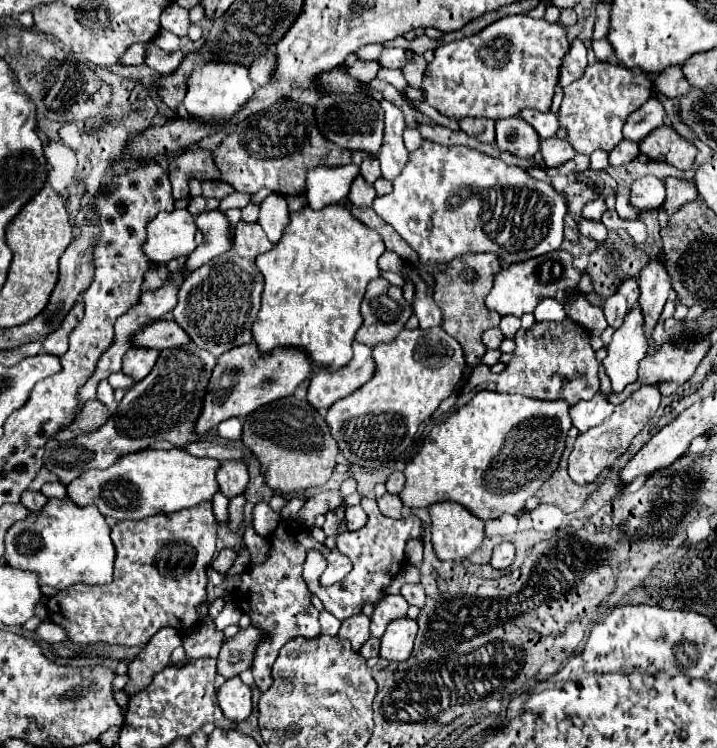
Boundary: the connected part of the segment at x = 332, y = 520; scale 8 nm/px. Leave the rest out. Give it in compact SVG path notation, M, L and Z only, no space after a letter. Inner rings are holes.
M328 511L326 513L326 523L324 523L324 533L326 533L326 537L334 537L336 535L336 531L338 531L338 527L340 527L340 523L342 523L342 519L338 519L336 515L334 515L334 511Z

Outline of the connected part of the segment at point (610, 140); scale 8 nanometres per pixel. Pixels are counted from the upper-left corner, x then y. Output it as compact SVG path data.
M598 61L586 67L586 73L576 83L564 87L564 101L558 109L560 125L568 131L566 141L584 155L590 155L596 149L612 151L624 137L622 127L630 113L640 109L652 97L654 83L640 71L632 71L628 67L612 65L606 61Z

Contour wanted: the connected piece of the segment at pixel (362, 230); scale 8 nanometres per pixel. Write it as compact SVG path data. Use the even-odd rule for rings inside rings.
M328 205L322 211L312 211L306 207L300 213L292 213L290 225L280 243L268 253L256 257L256 267L264 275L262 307L252 325L252 339L258 345L258 351L264 355L278 347L302 349L308 353L314 373L320 369L338 371L344 367L352 359L352 341L362 325L360 303L364 299L366 285L380 277L378 257L384 251L386 247L380 235L368 227L362 227L362 223L352 219L342 205Z

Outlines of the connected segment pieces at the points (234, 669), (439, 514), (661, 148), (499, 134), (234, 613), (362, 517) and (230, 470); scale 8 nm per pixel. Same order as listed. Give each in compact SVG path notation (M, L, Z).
M258 627L242 629L236 637L226 639L218 655L218 665L216 665L218 673L224 675L226 679L232 679L244 671L250 671L254 653L264 639L266 635Z
M444 501L430 509L432 545L442 561L458 561L472 555L484 539L484 521L476 519L462 505Z
M662 125L652 131L642 143L640 151L646 153L652 161L664 161L678 169L690 169L696 159L696 145L676 133L674 127Z
M520 117L496 121L496 147L516 157L530 159L540 149L540 137L534 127Z
M229 600L226 602L224 609L220 612L218 617L214 619L216 628L218 630L224 630L230 625L237 625L242 614L242 611L239 609L236 603Z
M360 505L356 507L346 507L346 517L344 517L344 523L346 523L346 529L348 531L358 531L364 527L366 523L366 513Z
M222 461L222 467L216 475L218 485L220 485L220 493L228 499L244 495L246 487L248 487L248 469L244 467L244 463L226 463Z

